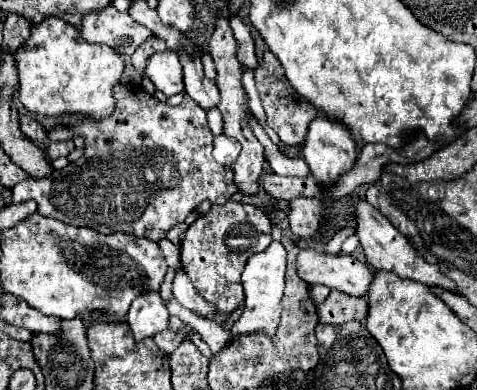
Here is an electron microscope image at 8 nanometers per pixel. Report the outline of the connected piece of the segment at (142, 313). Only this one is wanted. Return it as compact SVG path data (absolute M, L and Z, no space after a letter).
M145 292L135 298L129 308L127 322L133 330L135 340L143 340L147 336L155 336L169 326L169 312L159 292Z

